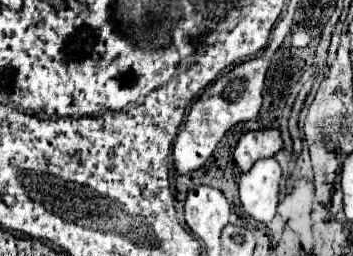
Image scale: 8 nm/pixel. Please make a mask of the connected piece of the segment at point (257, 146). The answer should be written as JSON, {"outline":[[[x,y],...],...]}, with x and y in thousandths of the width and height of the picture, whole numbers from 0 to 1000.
{"outline":[[[739,504],[739,512],[705,512],[683,527],[671,574],[666,574],[666,637],[688,676],[700,676],[722,629],[773,613],[802,582],[802,543],[790,504]]]}

